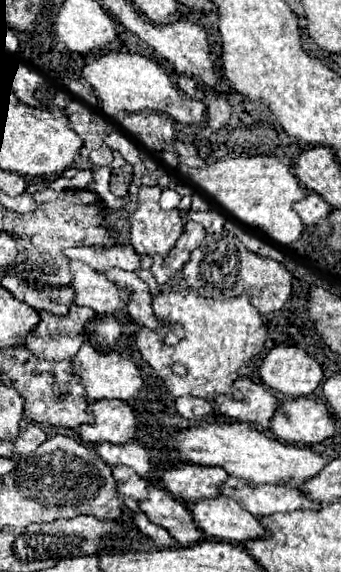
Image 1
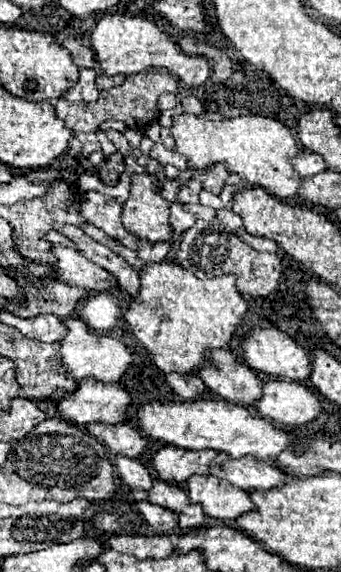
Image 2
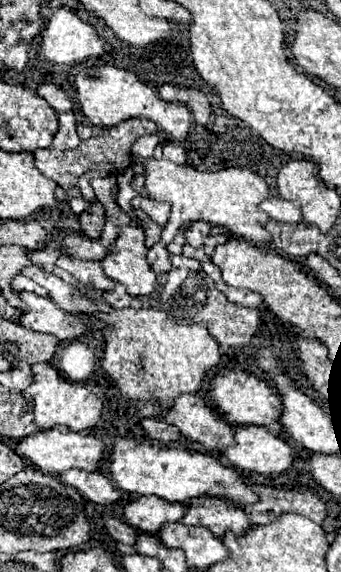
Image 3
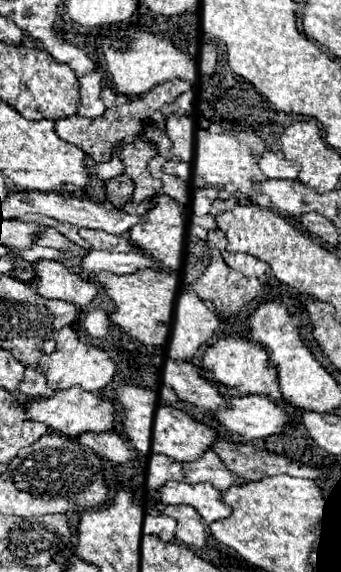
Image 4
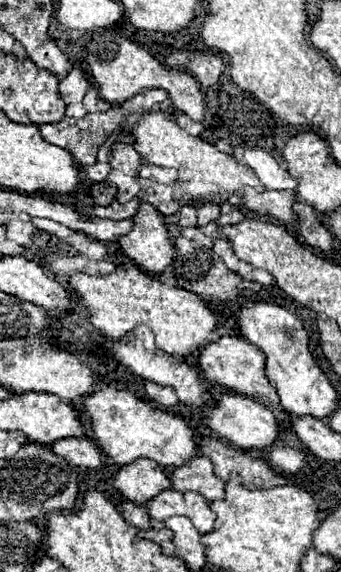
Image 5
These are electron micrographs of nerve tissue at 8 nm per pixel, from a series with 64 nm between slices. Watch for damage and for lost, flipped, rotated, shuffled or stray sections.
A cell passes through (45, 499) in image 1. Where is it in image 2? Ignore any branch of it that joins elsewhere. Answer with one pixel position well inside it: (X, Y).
(56, 462)

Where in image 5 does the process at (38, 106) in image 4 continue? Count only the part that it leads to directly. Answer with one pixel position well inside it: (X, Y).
(29, 96)

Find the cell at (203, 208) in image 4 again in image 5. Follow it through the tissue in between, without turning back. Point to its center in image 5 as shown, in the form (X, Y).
(208, 211)

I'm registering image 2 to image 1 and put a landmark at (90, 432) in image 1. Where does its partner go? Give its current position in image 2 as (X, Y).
(86, 415)

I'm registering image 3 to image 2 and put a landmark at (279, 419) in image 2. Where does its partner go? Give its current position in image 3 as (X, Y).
(257, 470)

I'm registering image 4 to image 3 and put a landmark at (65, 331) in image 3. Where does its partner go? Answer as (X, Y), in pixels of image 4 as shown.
(87, 297)

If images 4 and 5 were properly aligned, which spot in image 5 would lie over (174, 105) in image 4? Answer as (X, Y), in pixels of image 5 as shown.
(149, 115)

